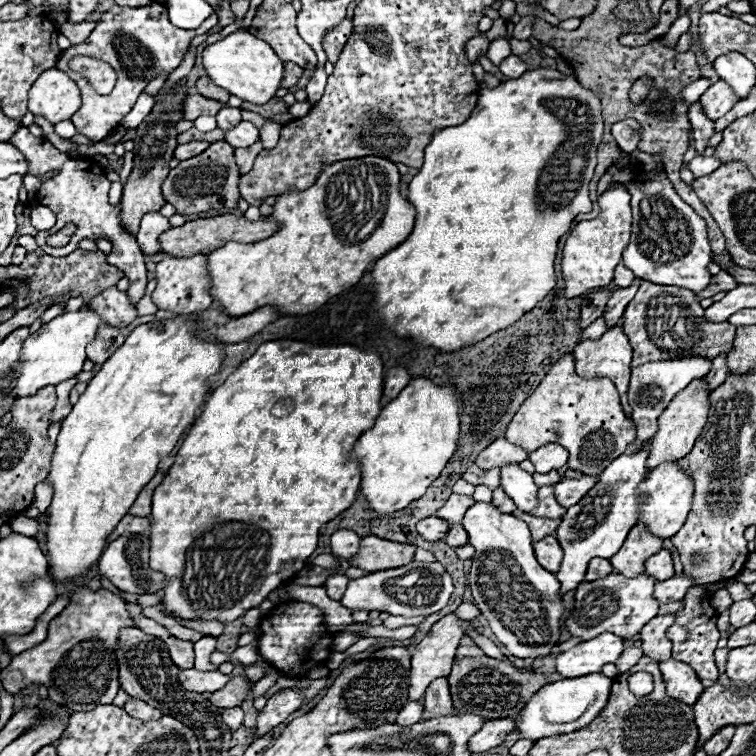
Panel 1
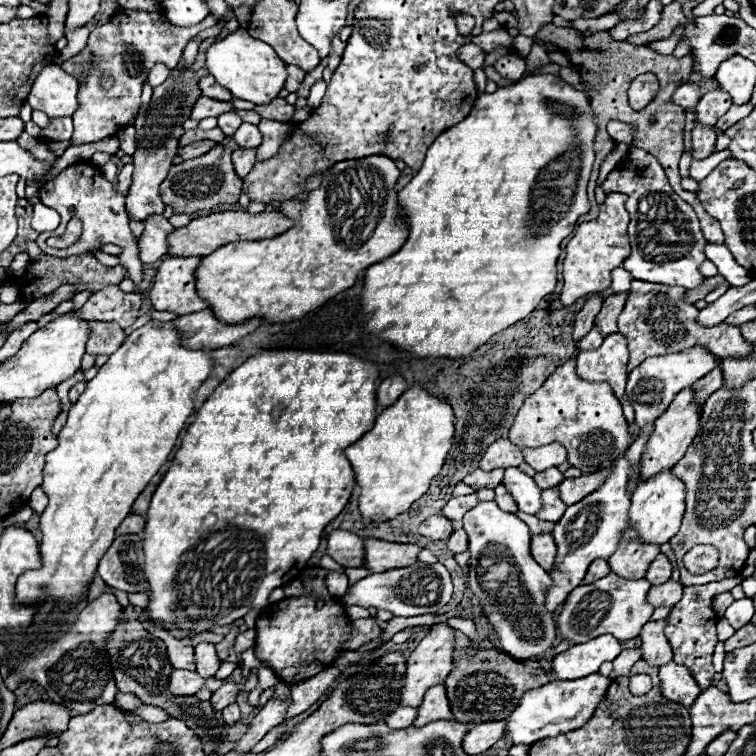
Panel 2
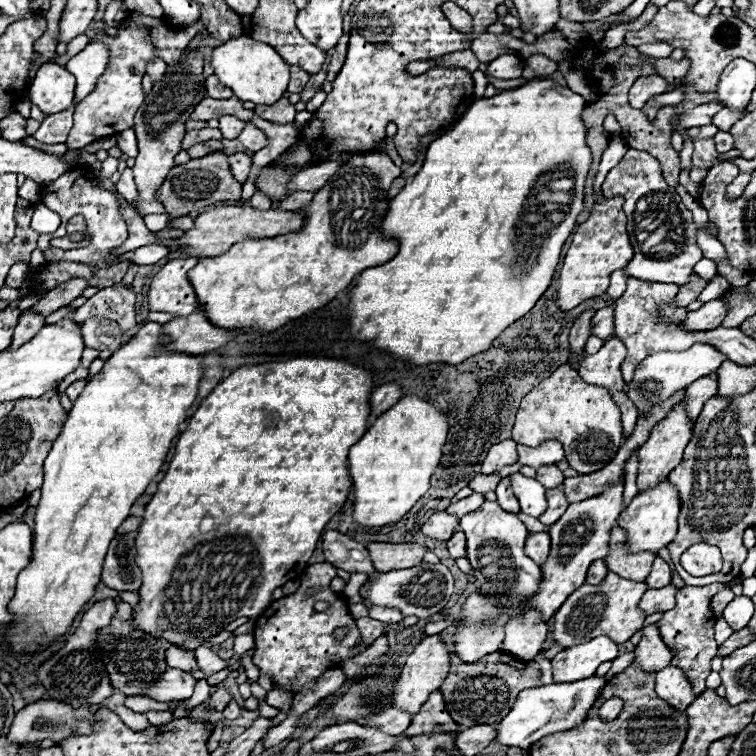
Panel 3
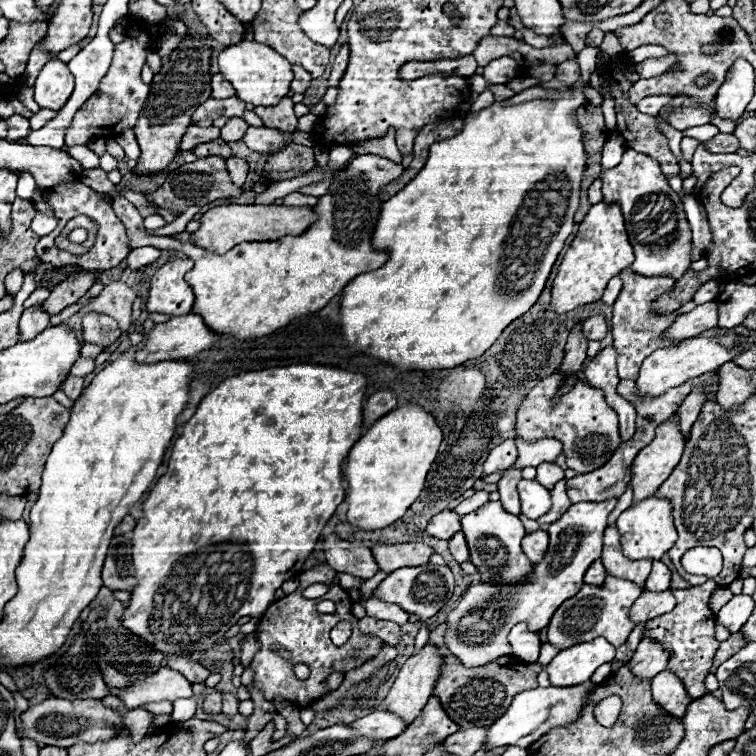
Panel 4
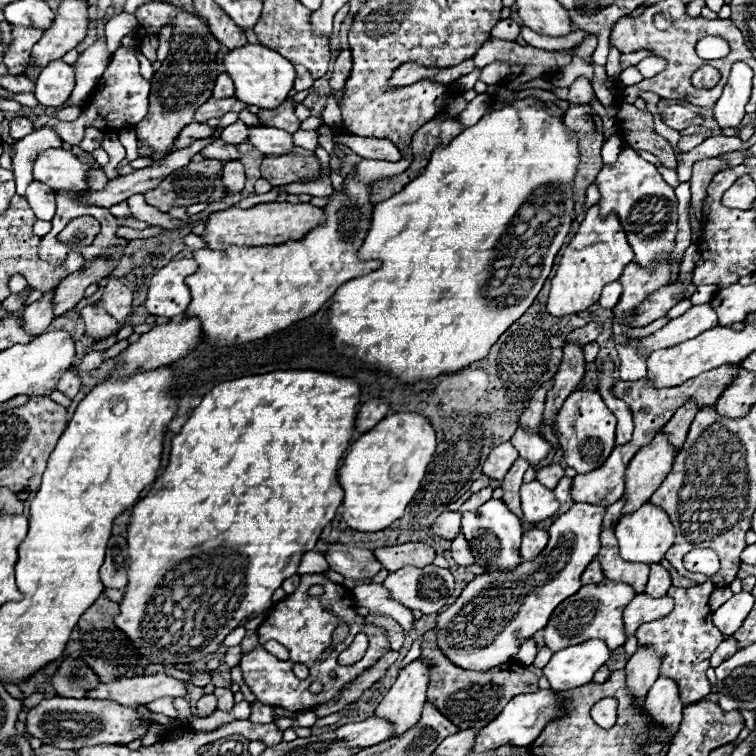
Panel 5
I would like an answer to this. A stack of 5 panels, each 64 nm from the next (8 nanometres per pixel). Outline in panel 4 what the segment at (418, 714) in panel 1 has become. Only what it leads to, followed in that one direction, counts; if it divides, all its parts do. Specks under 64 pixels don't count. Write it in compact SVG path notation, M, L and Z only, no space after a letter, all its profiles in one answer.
M374 710L372 714L360 720L354 720L350 728L356 738L360 736L360 738L370 738L370 740L388 740L404 732L404 720L400 720L392 712Z

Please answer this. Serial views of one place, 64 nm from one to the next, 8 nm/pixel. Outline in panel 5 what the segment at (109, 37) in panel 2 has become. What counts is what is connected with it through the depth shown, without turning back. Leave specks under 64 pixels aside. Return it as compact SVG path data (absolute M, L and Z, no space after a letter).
M120 46L114 52L102 80L98 82L96 92L92 94L92 98L86 104L86 108L82 110L82 114L74 122L48 120L46 126L54 128L64 142L68 142L70 146L76 146L76 144L80 144L86 126L94 126L98 130L120 130L120 128L136 126L140 120L144 120L144 116L148 112L148 96L150 96L150 86L148 86L148 80L144 80L140 76L140 64L138 64L134 52Z

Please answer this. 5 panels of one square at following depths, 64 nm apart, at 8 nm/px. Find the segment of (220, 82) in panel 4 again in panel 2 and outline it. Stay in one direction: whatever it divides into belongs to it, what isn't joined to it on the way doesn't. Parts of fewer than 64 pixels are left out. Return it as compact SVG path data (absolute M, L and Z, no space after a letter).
M204 76L200 80L200 88L202 88L202 96L214 98L214 100L232 100L232 94L226 88L220 88L220 84L212 80L212 76Z

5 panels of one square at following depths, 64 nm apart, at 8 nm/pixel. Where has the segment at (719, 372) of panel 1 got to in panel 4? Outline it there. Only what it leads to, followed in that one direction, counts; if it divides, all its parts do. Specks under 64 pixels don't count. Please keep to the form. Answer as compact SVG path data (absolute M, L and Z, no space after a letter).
M694 390L692 394L688 394L688 398L682 402L682 406L676 410L676 416L678 416L678 428L680 428L682 436L688 438L690 428L692 428L692 424L696 422L702 404L704 404L704 394L698 392L698 390Z

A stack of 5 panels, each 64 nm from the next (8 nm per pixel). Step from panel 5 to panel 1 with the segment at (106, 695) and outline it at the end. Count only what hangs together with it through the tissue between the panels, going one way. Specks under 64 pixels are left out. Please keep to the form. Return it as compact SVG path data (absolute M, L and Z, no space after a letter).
M182 670L180 676L180 688L188 692L216 692L216 688L224 688L224 684L230 680L230 676L220 672L198 672L198 670Z

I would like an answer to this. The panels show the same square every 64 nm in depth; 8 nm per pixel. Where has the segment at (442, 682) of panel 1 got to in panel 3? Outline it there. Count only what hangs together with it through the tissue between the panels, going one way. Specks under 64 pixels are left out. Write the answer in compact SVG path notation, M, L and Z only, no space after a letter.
M440 690L432 692L428 702L420 708L420 712L412 718L412 724L408 726L408 730L404 732L406 736L420 736L424 732L434 732L436 728L440 730L448 730L448 732L454 732L456 728L460 728L452 718L450 714L446 712L446 706L444 706L444 698L440 694Z

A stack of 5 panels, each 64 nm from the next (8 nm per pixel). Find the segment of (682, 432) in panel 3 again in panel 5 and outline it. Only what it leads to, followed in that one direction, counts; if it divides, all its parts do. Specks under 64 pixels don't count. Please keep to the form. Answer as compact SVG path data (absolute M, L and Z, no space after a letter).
M662 432L656 434L656 438L648 446L636 452L626 468L626 502L622 508L622 516L628 512L636 512L636 508L650 500L652 492L656 492L664 476L668 476L674 458L676 452L672 452L672 446Z

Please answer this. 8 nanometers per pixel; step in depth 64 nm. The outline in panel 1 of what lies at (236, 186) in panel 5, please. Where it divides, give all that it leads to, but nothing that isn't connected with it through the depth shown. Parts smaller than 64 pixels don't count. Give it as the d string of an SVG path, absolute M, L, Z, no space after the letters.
M256 142L256 144L252 144L252 146L248 146L248 148L236 148L236 164L238 164L238 168L240 168L240 174L244 174L244 172L248 172L250 168L252 168L252 164L254 164L254 160L256 160L256 156L262 152L262 142Z

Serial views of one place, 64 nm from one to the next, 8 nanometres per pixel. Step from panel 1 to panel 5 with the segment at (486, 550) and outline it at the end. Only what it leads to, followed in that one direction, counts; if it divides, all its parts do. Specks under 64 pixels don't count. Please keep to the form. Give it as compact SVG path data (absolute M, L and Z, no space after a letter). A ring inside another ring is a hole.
M490 498L480 508L462 512L462 534L466 536L472 548L476 564L486 564L488 572L494 568L514 568L522 562L520 552L518 552L520 538L522 538L522 526L520 526L520 520L506 508L502 500ZM528 638L528 640L524 640L524 644L520 646L520 650L518 650L518 654L516 654L516 660L518 660L520 664L528 666L528 664L532 664L536 652L538 652L538 650L536 650L534 638Z

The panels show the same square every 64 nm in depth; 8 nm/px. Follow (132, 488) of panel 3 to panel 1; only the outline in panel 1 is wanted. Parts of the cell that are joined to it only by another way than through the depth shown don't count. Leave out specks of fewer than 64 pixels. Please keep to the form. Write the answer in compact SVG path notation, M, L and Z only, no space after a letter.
M182 316L154 320L134 328L126 342L88 382L86 392L62 420L62 430L50 460L50 474L46 478L54 490L46 522L48 578L54 584L78 582L86 578L90 568L98 562L98 556L102 556L108 544L108 536L128 514L144 484L152 480L158 462L174 450L182 432L194 422L206 398L206 382L222 364L222 348L222 344L198 340L194 326Z

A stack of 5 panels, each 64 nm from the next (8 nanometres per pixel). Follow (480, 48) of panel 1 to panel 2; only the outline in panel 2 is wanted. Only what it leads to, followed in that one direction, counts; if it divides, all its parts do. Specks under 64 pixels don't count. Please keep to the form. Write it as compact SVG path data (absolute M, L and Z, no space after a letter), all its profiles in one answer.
M466 44L466 46L462 46L462 48L456 52L456 56L458 56L460 62L464 62L464 64L470 66L470 68L480 68L482 62L484 62L484 54L482 54L482 50L480 50L478 46L474 46L474 44Z

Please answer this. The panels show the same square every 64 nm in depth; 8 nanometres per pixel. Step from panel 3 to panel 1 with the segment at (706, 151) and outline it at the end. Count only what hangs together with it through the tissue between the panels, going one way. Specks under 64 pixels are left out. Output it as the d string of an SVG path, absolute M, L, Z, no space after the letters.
M696 102L696 104L692 104L688 108L688 116L690 116L690 122L692 122L692 142L694 142L694 148L696 148L698 156L702 156L704 150L708 148L708 140L716 132L714 130L714 122L704 116L700 102Z

